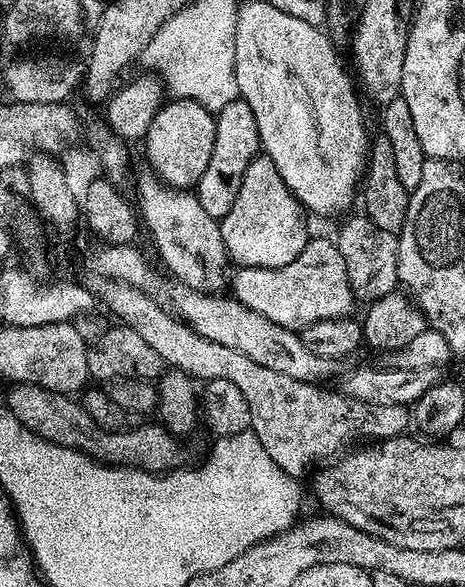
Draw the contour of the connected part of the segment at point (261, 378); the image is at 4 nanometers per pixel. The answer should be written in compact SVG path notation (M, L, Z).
M97 277L94 280L91 283L94 296L100 302L102 299L121 318L118 320L124 326L135 329L135 333L139 333L139 337L143 337L143 341L147 341L155 353L159 353L162 364L183 370L192 377L205 375L239 385L243 397L247 397L247 405L251 405L252 431L267 449L271 460L284 473L305 477L309 470L312 472L318 465L344 452L348 443L356 439L395 439L411 423L408 406L368 403L353 399L337 389L328 391L325 385L304 383L295 377L275 373L275 369L267 369L267 365L259 365L259 361L243 357L239 349L227 349L227 345L219 345L219 341L211 341L195 333L187 323L182 322L172 311L165 310L147 292L120 283L117 279Z

